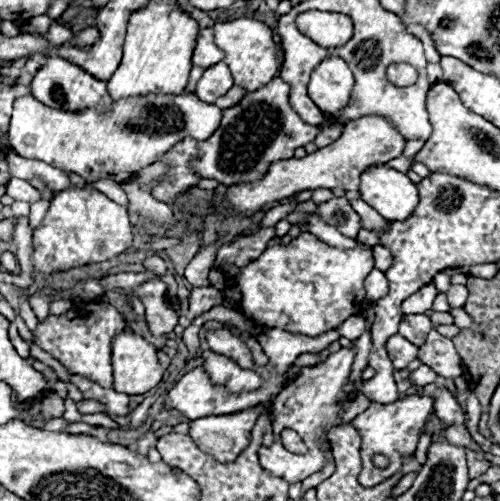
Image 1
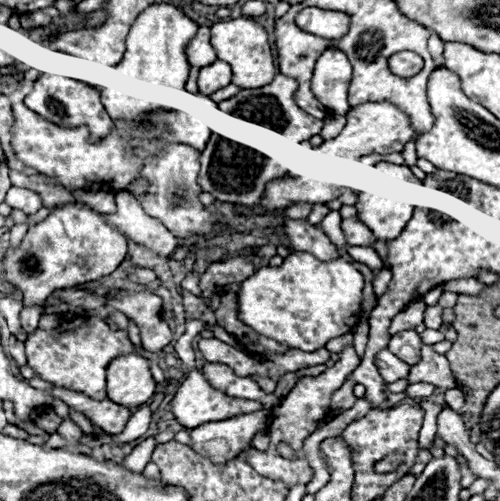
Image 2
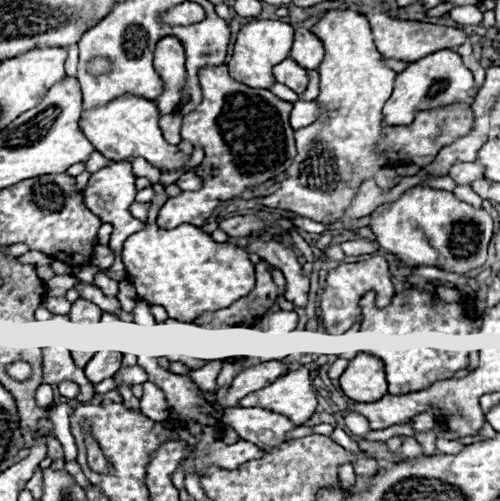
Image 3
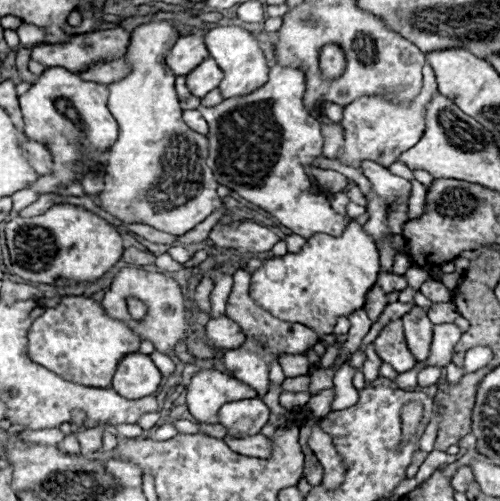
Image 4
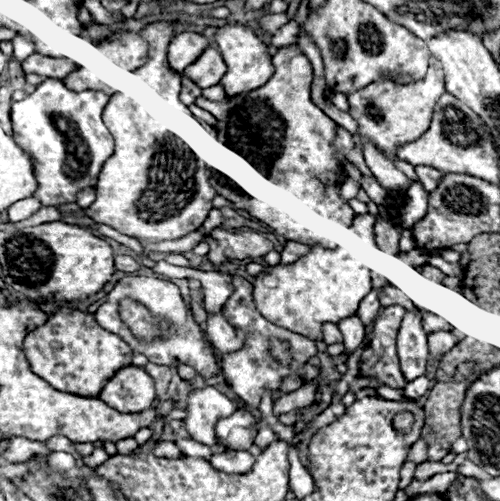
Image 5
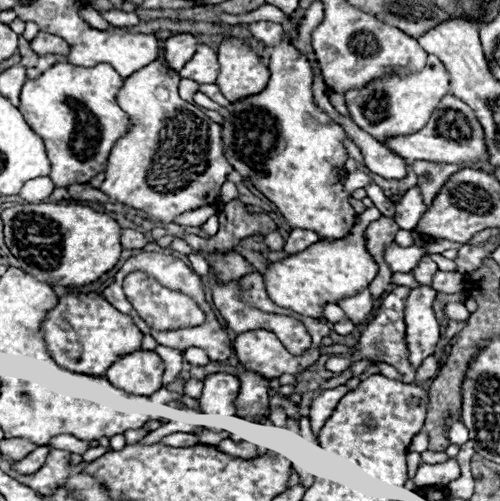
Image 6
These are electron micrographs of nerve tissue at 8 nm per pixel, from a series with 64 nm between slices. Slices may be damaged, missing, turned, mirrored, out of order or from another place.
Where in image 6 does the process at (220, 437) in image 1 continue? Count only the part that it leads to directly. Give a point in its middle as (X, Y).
(253, 402)

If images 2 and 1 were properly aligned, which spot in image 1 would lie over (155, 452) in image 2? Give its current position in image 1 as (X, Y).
(159, 443)

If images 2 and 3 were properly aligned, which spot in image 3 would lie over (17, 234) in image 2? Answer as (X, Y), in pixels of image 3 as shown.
(477, 208)

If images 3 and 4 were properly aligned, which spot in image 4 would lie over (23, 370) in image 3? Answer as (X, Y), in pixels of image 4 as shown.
(475, 357)

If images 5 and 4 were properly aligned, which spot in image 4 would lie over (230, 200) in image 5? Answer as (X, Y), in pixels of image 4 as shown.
(235, 191)

